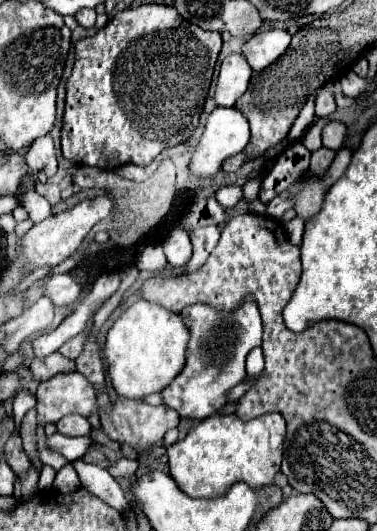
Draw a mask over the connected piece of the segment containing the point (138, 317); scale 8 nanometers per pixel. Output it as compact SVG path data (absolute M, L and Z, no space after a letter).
M138 300L134 302L108 332L106 362L114 390L124 398L144 398L162 392L184 368L190 330L182 316L166 310L160 304Z

